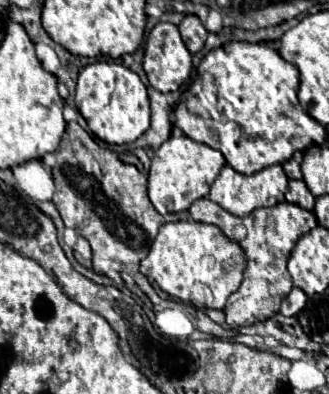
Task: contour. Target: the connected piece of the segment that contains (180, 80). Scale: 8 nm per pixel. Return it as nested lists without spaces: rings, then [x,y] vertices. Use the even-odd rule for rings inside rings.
[[[159,22],[147,42],[145,42],[145,58],[143,58],[143,70],[147,74],[149,84],[159,90],[159,92],[175,92],[179,90],[183,84],[187,84],[189,74],[191,74],[191,54],[185,48],[185,44],[181,42],[179,30],[175,24],[167,24],[167,22]]]

